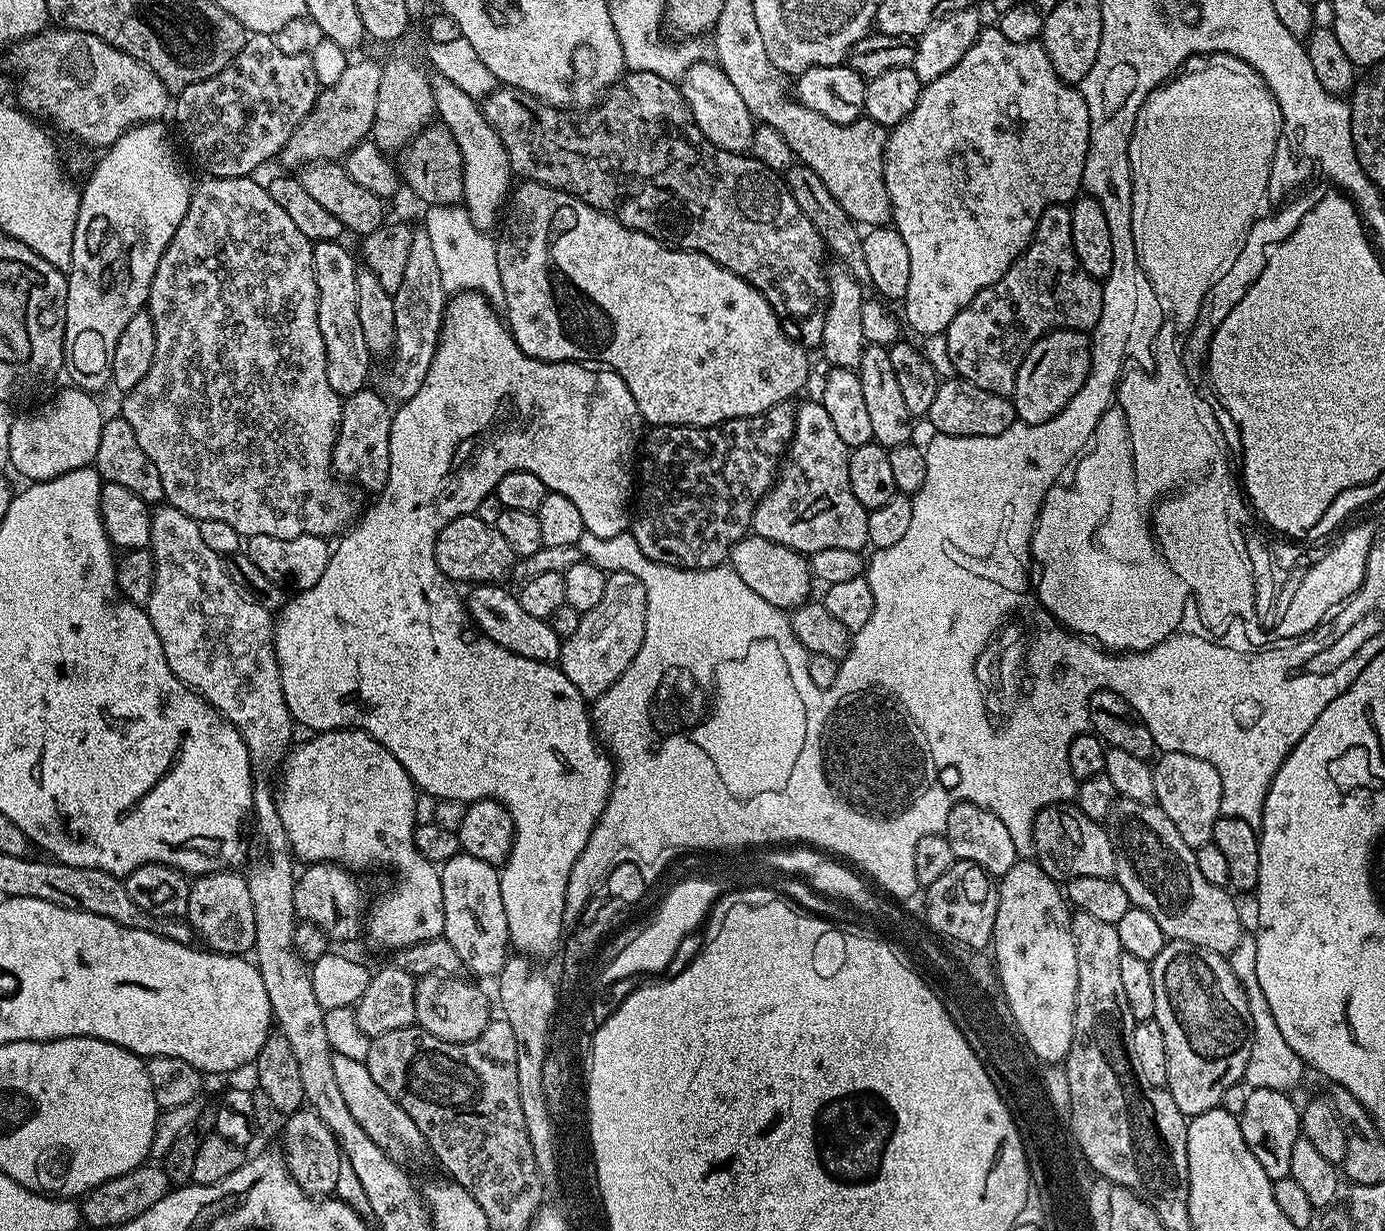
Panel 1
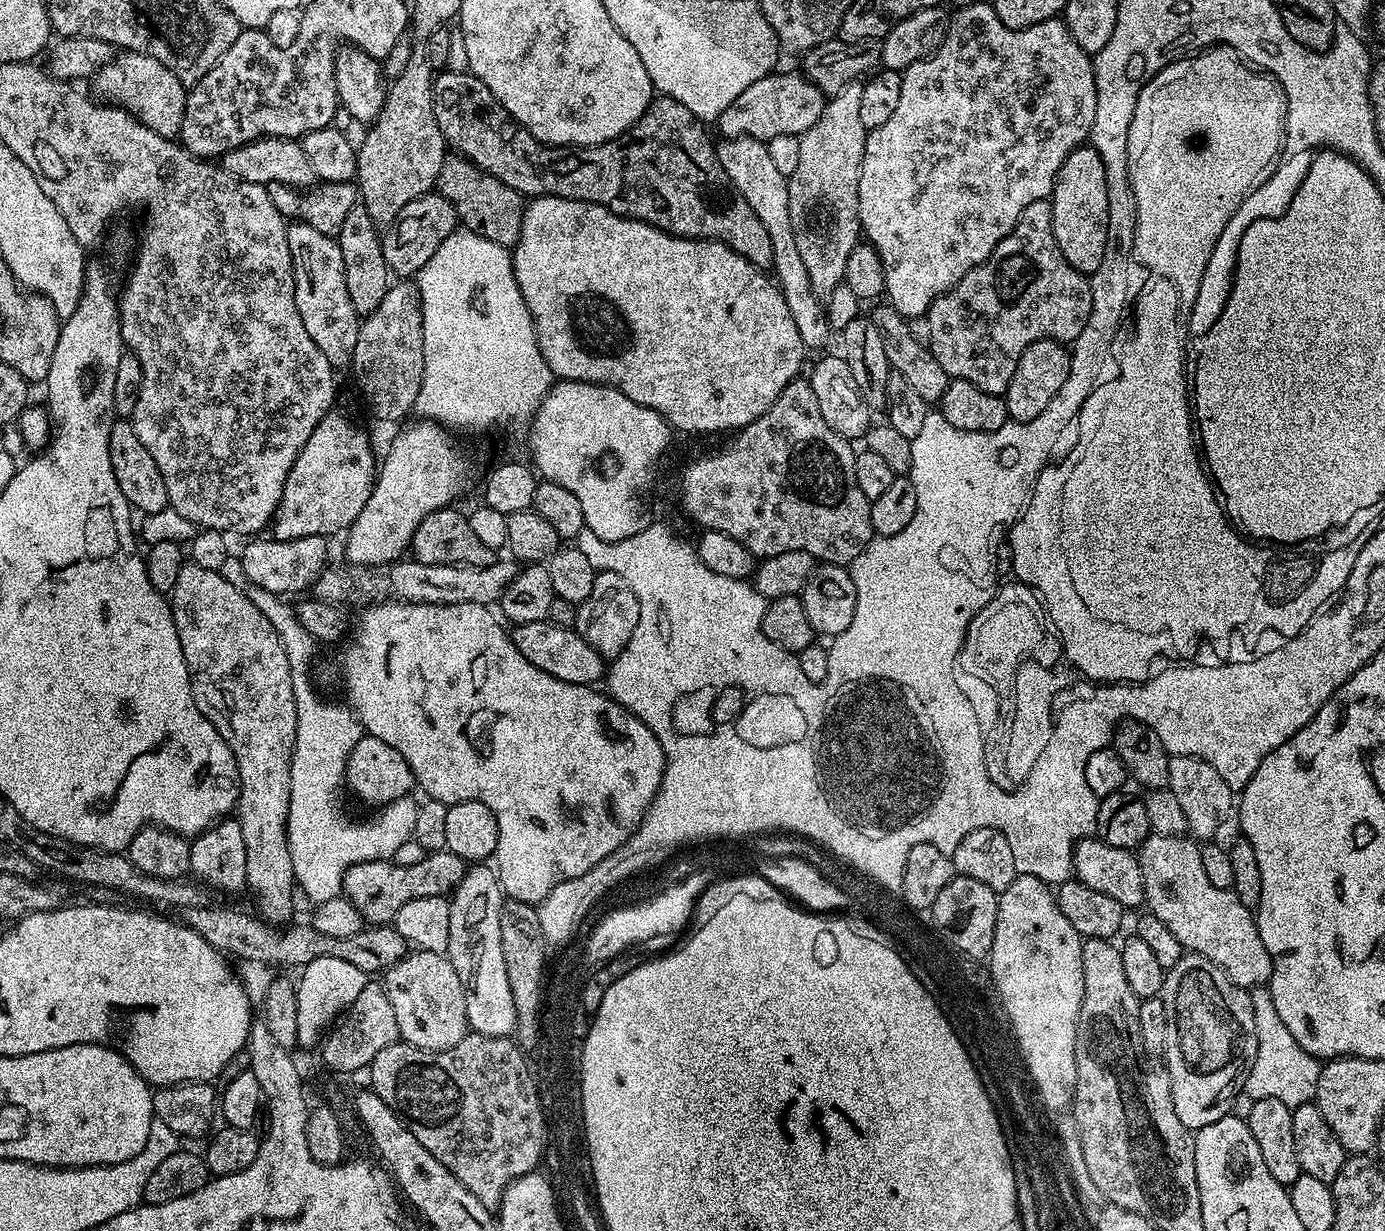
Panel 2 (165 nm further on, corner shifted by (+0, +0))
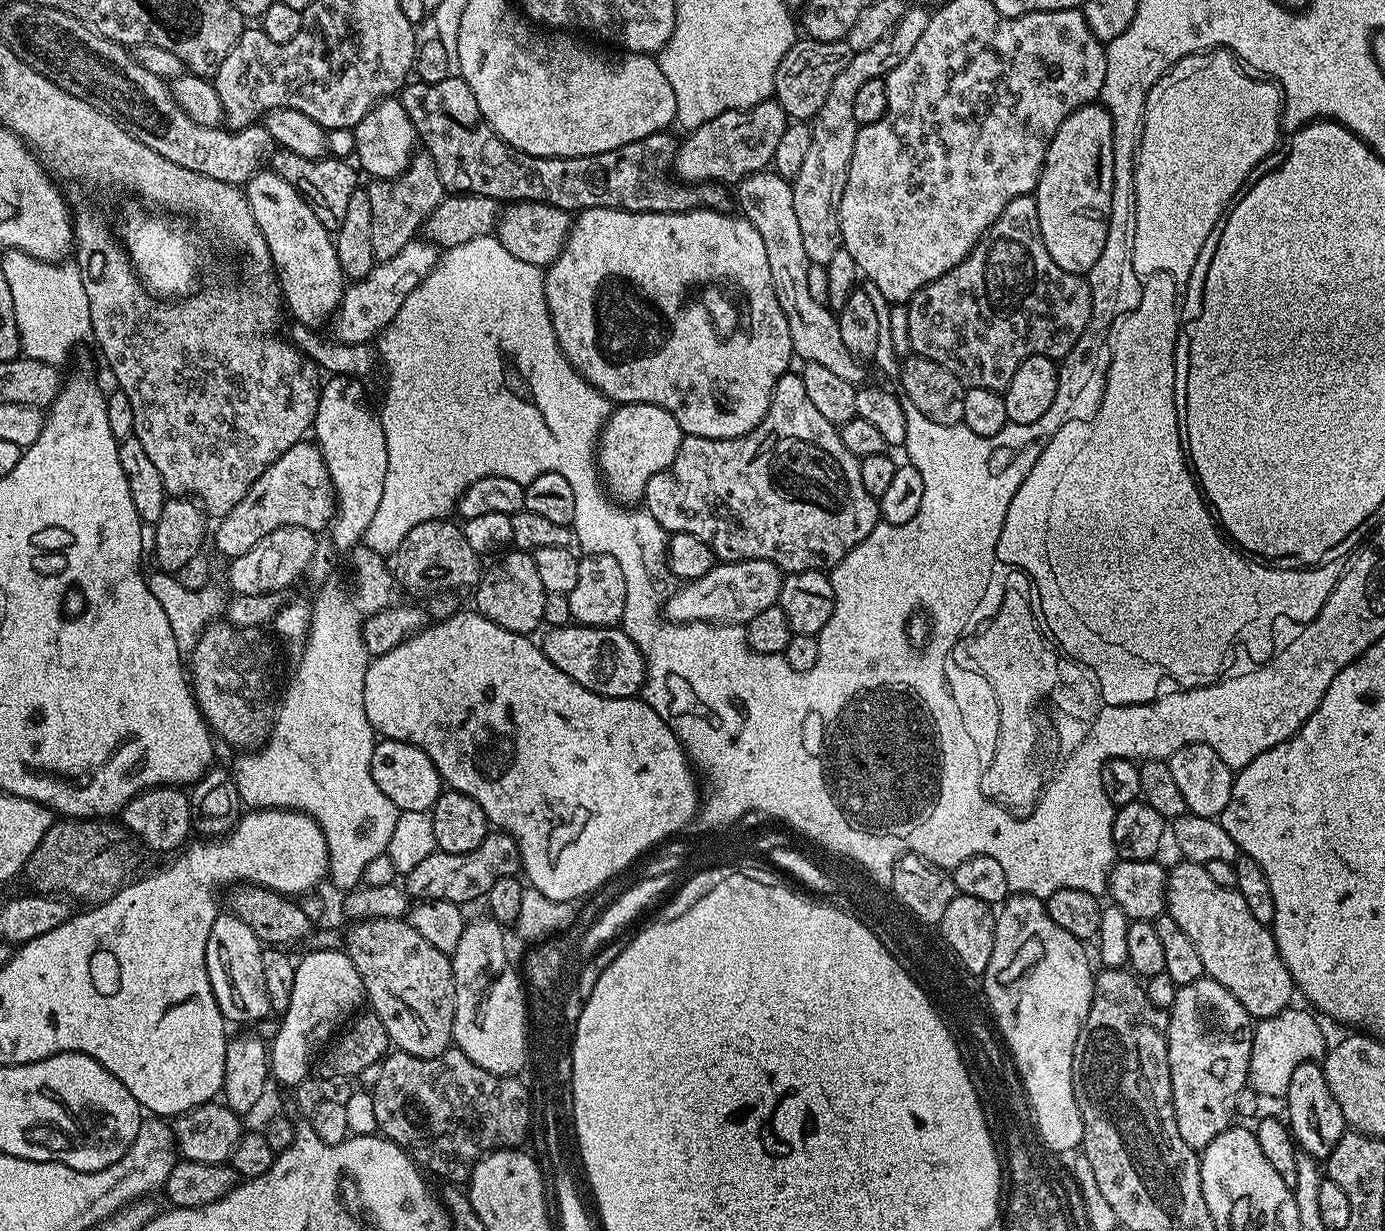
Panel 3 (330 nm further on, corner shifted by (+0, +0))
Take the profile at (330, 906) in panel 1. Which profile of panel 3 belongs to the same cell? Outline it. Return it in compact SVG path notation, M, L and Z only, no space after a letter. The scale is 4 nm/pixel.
M492 830L477 848L466 854L450 854L439 850L430 854L430 858L425 858L420 865L414 866L414 870L406 873L406 891L416 902L445 900L451 904L467 906L475 900L483 901L490 886L494 886L498 878L519 877L521 872L520 851L514 838L509 832Z

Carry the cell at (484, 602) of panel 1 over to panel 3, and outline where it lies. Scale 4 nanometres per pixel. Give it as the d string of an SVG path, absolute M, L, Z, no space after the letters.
M571 622L564 627L549 627L545 632L542 647L546 658L550 658L566 678L574 678L578 686L606 698L632 698L643 689L644 659L623 627L591 628Z

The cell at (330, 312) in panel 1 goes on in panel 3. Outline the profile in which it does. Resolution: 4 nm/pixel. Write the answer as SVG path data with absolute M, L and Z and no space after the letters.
M261 170L254 174L247 182L246 195L250 210L254 210L254 222L266 238L283 303L287 311L292 311L291 319L313 330L319 329L319 324L327 325L336 315L346 287L333 233L318 222L302 194L277 172Z

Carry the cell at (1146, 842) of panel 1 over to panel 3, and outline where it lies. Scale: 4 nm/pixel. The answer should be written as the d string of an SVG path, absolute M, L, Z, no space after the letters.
M1181 862L1167 873L1167 915L1182 926L1202 957L1207 979L1218 982L1242 1002L1254 1018L1265 1020L1293 1003L1294 985L1286 962L1280 957L1269 925L1258 922L1235 888L1218 886L1202 864Z

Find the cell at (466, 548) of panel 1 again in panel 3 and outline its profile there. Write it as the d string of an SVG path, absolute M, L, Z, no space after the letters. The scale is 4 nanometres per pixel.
M448 518L422 522L422 526L414 526L414 530L402 538L390 560L399 587L401 584L412 592L431 593L433 590L456 590L452 588L471 589L480 583L482 558L470 547L470 542L466 542L463 527L452 522Z

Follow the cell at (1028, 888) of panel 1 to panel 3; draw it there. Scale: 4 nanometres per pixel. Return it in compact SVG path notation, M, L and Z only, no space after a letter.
M1012 894L996 912L994 954L990 954L990 966L984 971L986 981L983 987L988 1004L1002 1033L1003 1043L1010 1049L1012 1061L1018 1066L1035 1132L1041 1142L1057 1154L1071 1153L1084 1143L1084 1123L1072 1085L1074 1046L1092 1009L1096 985L1094 967L1088 961L1084 948L1085 945L1074 938L1074 934L1062 930L1062 926L1048 916L1047 903L1041 897Z

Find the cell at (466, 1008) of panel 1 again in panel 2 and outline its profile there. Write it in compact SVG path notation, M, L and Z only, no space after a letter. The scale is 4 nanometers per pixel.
M409 951L383 973L382 983L390 998L390 1006L394 1006L394 1018L398 1018L403 1043L413 1044L427 1052L445 1052L458 1046L458 1042L469 1035L466 990L462 978L458 978L458 970L454 970L445 953Z

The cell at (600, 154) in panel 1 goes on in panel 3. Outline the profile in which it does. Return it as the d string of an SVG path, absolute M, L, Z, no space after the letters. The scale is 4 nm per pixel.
M459 75L447 76L437 84L409 82L398 96L399 102L410 114L416 135L426 147L427 155L438 166L438 178L452 194L489 196L498 202L537 200L543 204L558 206L563 212L579 214L585 208L620 208L623 212L691 212L698 208L710 208L714 212L729 211L730 192L723 184L685 184L677 182L670 173L676 162L678 140L668 136L667 131L655 132L638 142L630 142L618 150L593 156L531 156L511 148L494 129L488 125L478 110L478 102Z

